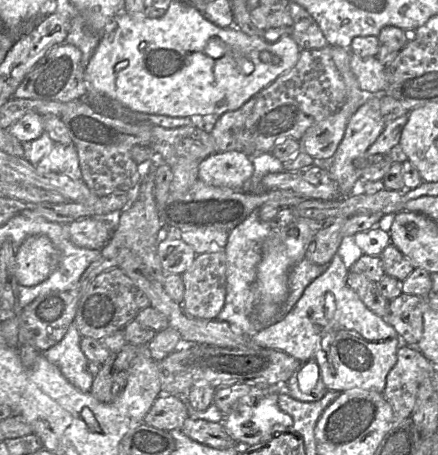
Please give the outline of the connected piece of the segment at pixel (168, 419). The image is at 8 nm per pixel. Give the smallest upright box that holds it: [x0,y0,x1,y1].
[144,395,189,430]

